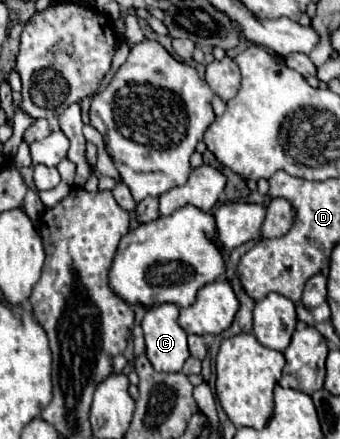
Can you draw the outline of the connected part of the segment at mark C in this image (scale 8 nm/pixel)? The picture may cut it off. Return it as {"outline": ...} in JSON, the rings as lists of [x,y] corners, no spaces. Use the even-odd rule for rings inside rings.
{"outline":[[[163,303],[157,307],[149,307],[141,321],[145,337],[145,355],[155,371],[181,371],[185,359],[189,357],[187,333],[179,327],[177,317],[177,305]]]}

